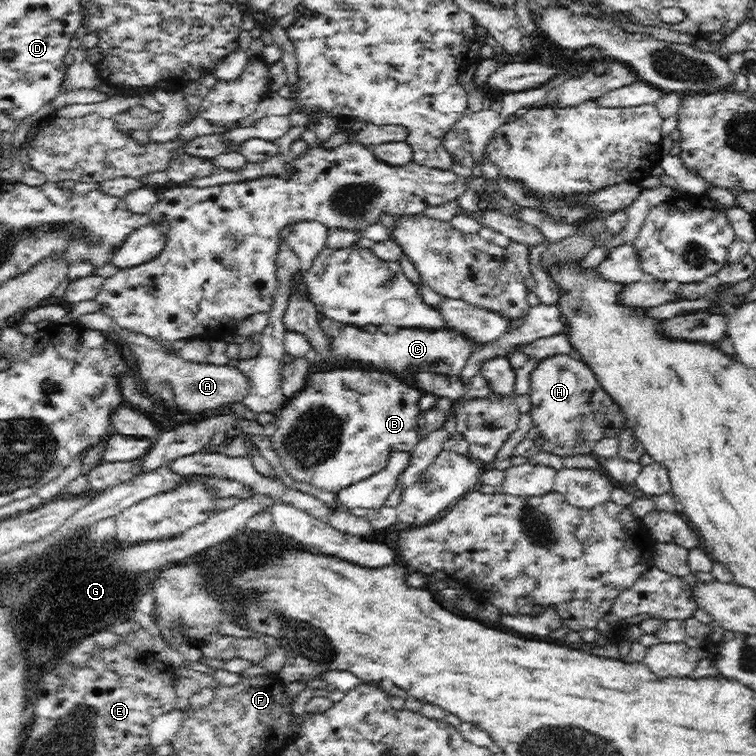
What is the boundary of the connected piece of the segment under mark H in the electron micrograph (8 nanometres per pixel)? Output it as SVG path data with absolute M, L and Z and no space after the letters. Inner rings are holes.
M554 356L542 360L531 374L531 390L528 393L532 402L530 415L534 430L528 434L528 440L518 444L513 456L532 456L539 452L548 452L561 457L592 455L593 447L604 438L618 437L619 433L628 426L623 407L615 401L610 393L602 386L598 373L592 365L580 358Z

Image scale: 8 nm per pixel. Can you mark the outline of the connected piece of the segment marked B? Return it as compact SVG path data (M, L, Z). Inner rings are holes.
M334 369L331 371L322 371L315 374L311 374L307 379L307 386L298 391L293 396L288 399L288 402L281 408L281 410L275 413L275 419L272 421L274 423L274 434L268 438L270 442L270 450L278 456L278 460L284 468L286 476L292 480L292 482L298 482L298 484L308 484L316 490L323 490L328 492L328 494L340 494L344 490L351 488L352 486L358 485L364 480L369 480L373 478L378 472L381 472L386 468L388 460L395 453L414 453L417 447L420 445L420 416L424 413L422 408L420 408L420 402L422 398L426 396L428 392L416 388L410 387L406 384L400 382L394 374L390 372L371 370L364 371L362 369Z

